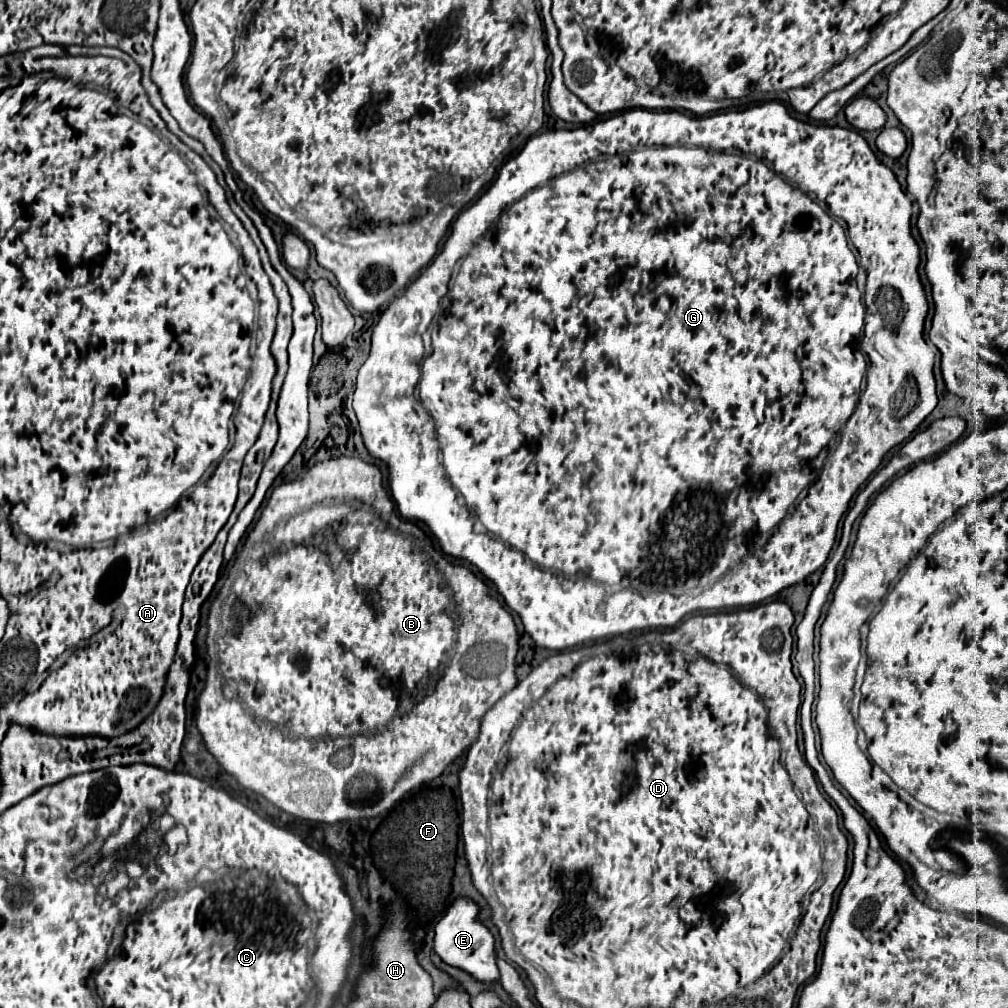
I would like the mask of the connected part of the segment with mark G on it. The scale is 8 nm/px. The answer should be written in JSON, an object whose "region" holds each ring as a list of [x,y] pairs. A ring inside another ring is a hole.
{"region":[[[765,102],[765,104],[755,104],[755,106],[751,106],[751,108],[745,108],[745,110],[739,110],[739,112],[737,112],[737,110],[729,110],[729,112],[715,112],[715,114],[709,114],[709,116],[697,116],[697,118],[691,118],[691,116],[687,116],[687,114],[683,114],[683,112],[651,112],[651,110],[641,110],[641,108],[637,108],[637,110],[629,110],[629,112],[623,112],[623,114],[617,114],[617,116],[613,116],[613,118],[609,118],[609,120],[601,120],[601,122],[595,122],[595,124],[587,124],[587,126],[581,126],[581,128],[573,128],[573,130],[551,130],[551,132],[545,132],[545,134],[539,134],[539,136],[533,136],[533,138],[531,138],[531,140],[529,140],[529,142],[527,142],[527,144],[525,144],[525,146],[523,146],[523,150],[521,150],[521,152],[517,152],[517,154],[515,154],[515,156],[511,156],[511,158],[509,158],[509,160],[507,160],[507,162],[505,162],[505,164],[503,164],[503,166],[501,166],[501,170],[499,170],[499,174],[497,174],[497,180],[495,180],[495,182],[493,182],[493,184],[491,184],[491,186],[489,186],[489,188],[487,188],[487,192],[485,192],[485,194],[483,194],[483,196],[481,196],[481,198],[479,198],[479,200],[475,200],[475,202],[473,202],[473,204],[471,204],[471,206],[469,206],[469,208],[467,208],[467,210],[463,210],[463,212],[461,212],[461,214],[459,214],[459,218],[457,218],[457,220],[455,220],[455,222],[453,222],[453,226],[451,226],[451,234],[449,234],[449,236],[447,236],[447,240],[445,240],[445,244],[443,244],[443,250],[441,250],[441,252],[439,252],[439,256],[437,256],[437,258],[435,258],[435,260],[433,260],[433,262],[431,262],[431,264],[429,264],[429,266],[427,266],[427,268],[425,268],[425,270],[423,270],[423,272],[421,272],[421,274],[419,274],[419,276],[417,276],[417,278],[415,278],[415,280],[413,280],[413,282],[411,282],[411,284],[409,284],[409,286],[407,286],[407,288],[405,288],[405,290],[403,290],[403,294],[401,294],[401,296],[397,296],[397,298],[395,298],[395,300],[393,300],[393,302],[391,302],[391,304],[389,304],[389,308],[387,308],[387,310],[385,310],[385,312],[383,312],[383,314],[381,314],[381,318],[379,318],[379,322],[377,322],[377,326],[375,326],[375,328],[373,328],[373,336],[371,336],[371,354],[369,354],[369,358],[367,358],[367,362],[365,362],[365,364],[363,364],[363,366],[361,366],[361,370],[359,370],[359,374],[357,374],[357,384],[355,384],[355,394],[353,394],[353,408],[355,408],[355,414],[357,414],[357,420],[359,420],[359,428],[361,428],[361,436],[363,436],[363,444],[365,444],[365,448],[367,448],[367,450],[369,450],[369,454],[371,454],[371,456],[373,456],[373,458],[377,458],[377,460],[381,460],[381,462],[385,462],[385,464],[387,464],[387,472],[389,472],[389,490],[391,490],[391,496],[393,496],[393,500],[395,500],[395,504],[397,504],[397,508],[399,508],[399,512],[401,512],[401,516],[403,516],[403,518],[407,518],[407,520],[421,520],[421,522],[425,522],[425,524],[427,524],[427,526],[429,526],[429,530],[431,530],[431,532],[433,532],[433,534],[435,534],[435,538],[437,538],[437,540],[439,540],[439,546],[441,546],[441,550],[443,550],[443,552],[445,552],[445,554],[449,554],[449,556],[453,556],[453,558],[459,558],[459,560],[465,560],[465,562],[467,562],[467,564],[473,564],[473,566],[475,566],[475,568],[479,568],[479,572],[481,572],[481,574],[485,574],[485,578],[489,578],[489,580],[491,580],[491,582],[493,582],[493,584],[495,584],[495,588],[497,588],[497,592],[499,592],[499,594],[501,594],[501,596],[503,596],[503,600],[505,600],[505,604],[507,604],[507,606],[509,606],[509,608],[511,608],[511,610],[513,610],[513,612],[517,612],[517,614],[519,614],[519,618],[521,618],[521,622],[523,622],[523,626],[525,626],[525,632],[527,632],[527,634],[529,634],[529,636],[531,636],[531,638],[533,638],[533,640],[535,640],[535,644],[539,644],[539,646],[543,646],[543,648],[549,648],[549,650],[557,650],[557,652],[561,652],[561,650],[567,650],[567,648],[577,648],[577,646],[583,646],[583,644],[589,644],[589,642],[597,642],[597,640],[601,640],[601,638],[607,638],[607,636],[621,636],[621,634],[629,634],[629,632],[643,632],[643,630],[655,630],[655,628],[675,628],[675,626],[677,626],[677,624],[679,624],[679,620],[681,620],[681,618],[685,618],[685,616],[687,616],[687,614],[693,614],[693,612],[697,612],[697,610],[731,610],[731,608],[743,608],[743,606],[753,606],[753,604],[761,604],[761,602],[763,602],[763,600],[767,600],[767,598],[771,598],[771,596],[775,596],[775,594],[777,594],[777,592],[781,592],[781,590],[785,590],[785,588],[789,588],[789,586],[795,586],[795,584],[801,584],[801,582],[805,582],[805,580],[807,580],[807,578],[809,578],[809,576],[811,576],[811,574],[813,574],[813,572],[815,572],[815,570],[819,570],[819,568],[821,568],[821,566],[823,566],[823,564],[825,564],[825,560],[827,560],[827,556],[829,556],[829,552],[831,552],[831,548],[833,548],[833,544],[835,544],[835,534],[837,534],[837,524],[839,524],[839,520],[841,520],[841,516],[843,516],[843,514],[845,514],[845,510],[847,510],[847,508],[849,508],[849,500],[851,500],[851,498],[853,498],[853,496],[855,496],[855,494],[857,494],[857,490],[859,490],[859,488],[861,488],[861,484],[863,484],[863,482],[865,482],[865,480],[867,480],[867,478],[869,478],[869,476],[871,476],[871,474],[873,474],[873,472],[875,472],[875,470],[877,470],[877,468],[879,468],[879,466],[881,466],[881,462],[883,462],[883,456],[885,456],[885,454],[887,454],[887,452],[889,452],[889,450],[891,450],[891,448],[893,448],[893,446],[897,446],[897,444],[901,444],[901,442],[905,442],[905,440],[907,440],[907,438],[909,438],[909,436],[911,436],[911,434],[913,434],[913,432],[915,432],[915,430],[917,430],[917,428],[919,428],[919,424],[921,424],[921,422],[923,422],[923,420],[925,420],[925,418],[927,418],[927,416],[929,416],[929,414],[931,414],[931,412],[933,412],[933,408],[935,408],[935,406],[937,406],[937,394],[935,394],[935,378],[933,378],[933,362],[935,362],[935,360],[933,360],[933,358],[935,358],[935,354],[933,354],[933,352],[931,352],[931,348],[929,348],[929,346],[927,346],[927,344],[925,344],[925,338],[923,338],[923,326],[925,326],[925,318],[927,318],[927,310],[929,310],[929,304],[927,304],[927,296],[925,296],[925,290],[923,290],[923,284],[921,284],[921,278],[919,278],[919,262],[921,262],[921,258],[919,258],[919,246],[917,246],[917,242],[915,242],[915,240],[913,240],[913,236],[911,236],[911,224],[909,224],[909,220],[911,220],[911,200],[909,200],[909,198],[907,198],[907,196],[905,196],[905,192],[903,192],[903,190],[901,190],[901,186],[899,186],[899,182],[897,182],[897,178],[895,178],[895,174],[893,174],[893,172],[891,172],[891,170],[889,170],[889,168],[887,168],[887,166],[885,166],[885,164],[883,164],[883,162],[881,162],[881,160],[879,160],[879,158],[877,158],[877,156],[875,156],[875,152],[873,152],[873,150],[871,150],[871,148],[869,148],[869,144],[867,144],[867,142],[865,142],[865,138],[863,138],[863,136],[861,136],[861,134],[859,134],[859,132],[853,132],[853,130],[849,130],[849,128],[839,128],[839,126],[821,126],[821,124],[811,124],[811,122],[803,122],[803,120],[797,120],[797,118],[793,118],[793,116],[791,116],[791,114],[789,114],[789,112],[787,112],[787,108],[785,108],[785,106],[783,106],[783,104],[781,104],[781,102]],[[639,146],[645,146],[645,150],[641,150],[641,152],[639,152],[639,150],[629,150],[629,148],[639,148]],[[725,150],[739,150],[739,152],[743,152],[743,154],[751,154],[751,156],[737,156],[737,154],[733,154],[733,152],[725,152]],[[809,194],[815,194],[815,198],[817,198],[817,200],[819,200],[819,202],[825,202],[825,204],[827,204],[827,208],[829,208],[829,212],[831,212],[831,214],[827,214],[827,212],[825,212],[825,210],[823,210],[823,208],[821,208],[821,206],[819,206],[819,204],[817,204],[817,202],[815,202],[815,200],[813,200],[813,198],[811,198],[811,196],[809,196]],[[833,216],[837,216],[837,218],[841,218],[841,220],[845,220],[845,222],[847,222],[847,228],[849,228],[849,238],[851,238],[851,242],[853,242],[853,246],[855,246],[855,248],[857,248],[857,252],[859,252],[859,264],[861,264],[861,266],[863,266],[863,268],[865,268],[865,272],[867,272],[867,286],[865,286],[865,306],[867,306],[867,314],[865,314],[865,308],[863,308],[863,304],[861,304],[861,294],[859,294],[859,290],[857,290],[857,284],[855,284],[855,276],[857,276],[857,262],[855,262],[855,256],[853,256],[853,252],[851,252],[851,250],[849,250],[849,246],[847,246],[847,236],[845,236],[845,230],[843,230],[843,228],[841,228],[841,226],[839,226],[839,222],[837,222],[837,220],[835,220],[835,218],[833,218]],[[443,296],[449,296],[449,298],[451,298],[451,306],[449,306],[449,310],[447,310],[447,312],[445,312],[445,314],[443,314],[443,316],[441,316],[441,318],[439,318],[439,322],[437,322],[437,324],[435,324],[435,330],[433,330],[433,344],[431,344],[431,346],[433,346],[433,350],[431,350],[431,354],[429,354],[429,356],[427,356],[427,358],[425,358],[425,360],[423,360],[423,340],[421,340],[421,336],[423,336],[423,332],[425,332],[425,330],[427,330],[427,328],[428,328],[428,327],[429,327],[429,324],[431,324],[431,321],[432,321],[432,320],[433,320],[433,316],[435,316],[435,312],[437,312],[437,310],[439,310],[439,302],[441,302],[441,300],[442,300],[442,299],[441,299],[441,298],[443,298]],[[863,318],[865,318],[865,336],[863,336],[863,350],[865,350],[865,352],[867,352],[867,356],[869,356],[869,368],[867,368],[867,362],[865,362],[865,358],[863,358],[863,354],[861,354],[861,348],[859,348],[859,342],[861,342],[861,330],[863,330]],[[865,370],[867,370],[867,388],[865,388],[865,392],[863,392],[863,396],[861,396],[861,400],[859,400],[859,392],[861,392],[861,380],[863,380],[863,376],[865,376]],[[417,382],[419,382],[419,388],[421,388],[421,402],[423,402],[423,404],[421,404],[421,402],[419,402],[419,400],[415,400],[415,396],[413,396],[413,392],[415,392],[415,386],[417,386]],[[841,426],[843,426],[843,436],[841,436],[841,442],[839,442],[839,446],[837,446],[837,450],[835,450],[835,452],[833,452],[833,454],[829,454],[829,450],[831,450],[831,448],[833,448],[833,444],[835,444],[835,436],[837,436],[837,432],[839,432],[839,430],[841,430]],[[809,484],[813,484],[813,486],[811,486],[811,488],[809,488],[809,492],[807,492],[807,496],[805,496],[805,498],[803,498],[803,500],[801,500],[801,502],[799,502],[799,504],[797,504],[797,506],[795,506],[795,508],[793,508],[793,512],[791,512],[791,516],[789,516],[789,518],[785,518],[785,516],[787,516],[787,508],[789,508],[789,506],[791,506],[791,504],[793,504],[793,502],[795,502],[795,500],[797,500],[797,496],[799,496],[799,494],[801,494],[801,490],[803,490],[803,488],[805,488],[805,486],[809,486]],[[721,500],[723,500],[723,502],[725,502],[725,504],[723,504],[723,506],[725,506],[725,508],[723,508],[723,516],[725,516],[725,518],[723,518],[723,516],[721,516],[721,514],[719,514],[719,506],[721,506]],[[747,532],[755,532],[755,534],[757,534],[757,536],[755,536],[755,540],[759,540],[759,542],[757,542],[757,544],[761,544],[761,546],[763,546],[763,544],[765,544],[765,542],[767,542],[767,544],[765,544],[765,546],[763,546],[763,550],[757,550],[757,552],[751,552],[751,550],[753,550],[753,546],[751,546],[751,542],[743,542],[743,544],[739,544],[739,546],[737,546],[737,548],[739,548],[739,550],[741,550],[741,554],[747,554],[747,556],[745,556],[745,558],[743,558],[743,562],[735,562],[735,540],[737,540],[737,538],[735,538],[735,536],[739,536],[739,534],[741,534],[741,536],[743,536],[743,534],[747,534]]]}

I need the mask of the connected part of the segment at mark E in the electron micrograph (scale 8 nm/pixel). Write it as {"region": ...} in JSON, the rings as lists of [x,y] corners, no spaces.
{"region":[[[451,898],[445,914],[435,924],[435,946],[433,950],[451,966],[467,970],[481,982],[493,982],[499,978],[495,964],[495,938],[483,922],[479,922],[481,908],[471,898]]]}

